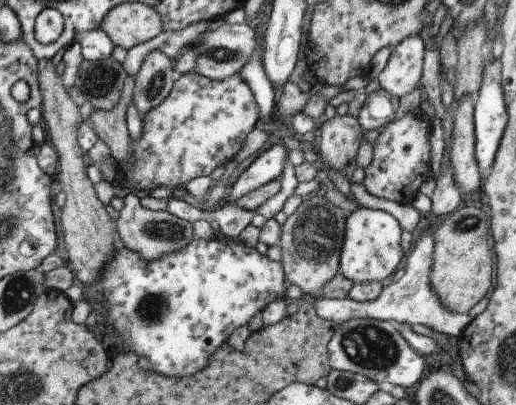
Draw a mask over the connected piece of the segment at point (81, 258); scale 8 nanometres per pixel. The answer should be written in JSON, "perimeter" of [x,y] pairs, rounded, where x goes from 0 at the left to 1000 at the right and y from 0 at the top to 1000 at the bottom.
{"perimeter":[[[99,146],[70,151],[70,158],[72,210],[79,232],[79,304],[110,383],[110,427],[101,440],[118,452],[118,467],[126,477],[126,499],[116,516],[114,560],[130,625],[130,654],[161,704],[176,704],[227,615],[225,556],[188,491],[180,454],[165,432],[161,375],[149,358],[149,316],[157,304],[153,269],[130,235],[120,190],[109,180],[110,160],[101,158]]]}

